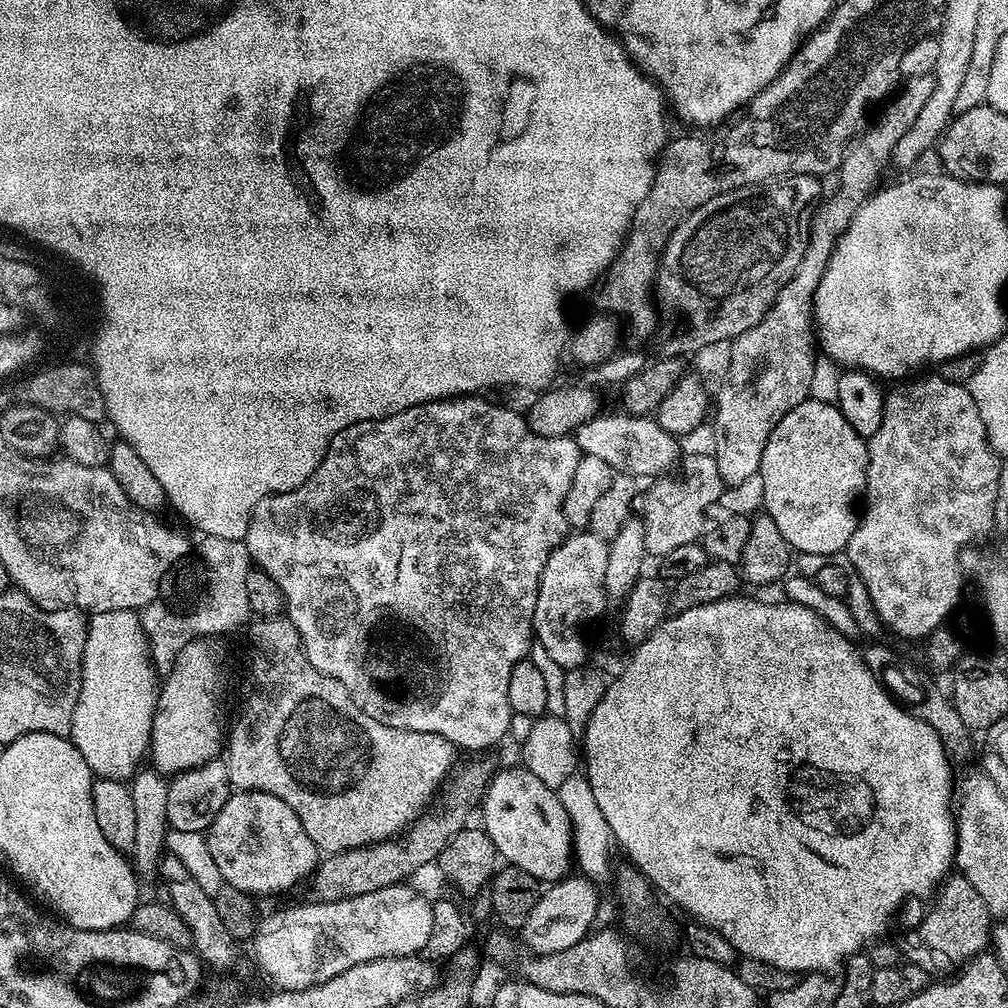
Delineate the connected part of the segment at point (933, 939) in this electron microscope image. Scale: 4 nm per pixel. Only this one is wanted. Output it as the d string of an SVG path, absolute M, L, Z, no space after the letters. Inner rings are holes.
M959 874L945 879L932 902L932 909L921 918L916 932L902 940L902 952L909 964L921 964L933 973L952 974L989 947L994 917L988 913L986 902L982 902L978 890L974 890L974 886Z

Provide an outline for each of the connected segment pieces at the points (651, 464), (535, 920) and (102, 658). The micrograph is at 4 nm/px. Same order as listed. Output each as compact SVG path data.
M624 414L621 415L620 424L614 425L612 428L611 418L604 415L596 415L593 420L587 420L585 424L578 426L574 431L576 445L579 446L583 455L602 458L602 462L606 462L612 469L623 470L637 478L643 477L644 471L660 472L663 468L668 468L675 462L677 437L671 436L666 430L662 430L662 426L658 426L655 419Z
M580 874L567 876L555 881L540 895L534 909L520 929L522 940L533 955L558 953L568 950L589 935L591 926L598 912L597 885Z
M106 610L105 612L95 613L88 620L88 633L86 634L86 646L82 654L82 662L80 663L80 689L78 690L78 702L74 706L74 718L72 725L68 731L73 746L78 750L78 754L82 754L82 758L86 758L86 766L90 766L90 770L100 778L105 780L123 780L131 781L141 767L140 755L145 755L146 749L149 747L152 737L152 719L156 713L156 697L158 695L158 673L156 666L152 662L152 655L148 652L148 639L144 633L144 627L140 621L139 615L133 610Z

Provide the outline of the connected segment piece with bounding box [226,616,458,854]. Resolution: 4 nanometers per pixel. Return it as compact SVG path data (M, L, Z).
M284 616L274 618L253 619L247 625L248 632L248 697L244 700L244 709L236 720L236 725L231 725L226 736L226 763L230 782L233 789L241 792L265 792L274 794L298 814L298 822L302 822L302 830L310 834L310 842L314 842L321 853L345 852L351 848L364 848L367 844L377 844L383 840L391 840L400 835L409 824L413 824L423 812L435 800L440 785L448 777L449 772L458 763L458 749L446 738L442 738L433 732L407 732L398 730L394 726L386 726L382 722L374 722L362 711L350 698L346 686L310 666L310 658L306 658L304 647L300 644L300 635L294 626L294 622Z

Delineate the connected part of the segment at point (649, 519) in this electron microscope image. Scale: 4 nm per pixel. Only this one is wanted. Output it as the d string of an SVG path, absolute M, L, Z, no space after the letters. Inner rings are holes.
M706 454L685 462L681 480L660 480L645 496L643 493L642 519L648 556L663 558L678 546L697 543L704 530L704 515L710 506L721 503L723 492L726 492L726 485L715 465L715 458L712 454Z

